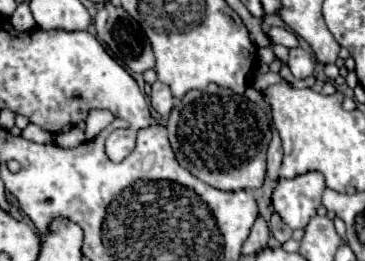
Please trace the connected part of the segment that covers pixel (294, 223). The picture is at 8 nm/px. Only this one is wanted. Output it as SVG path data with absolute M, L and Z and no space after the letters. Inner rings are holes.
M306 172L290 180L282 178L272 192L272 206L292 230L306 228L310 218L316 216L324 188L320 172Z

